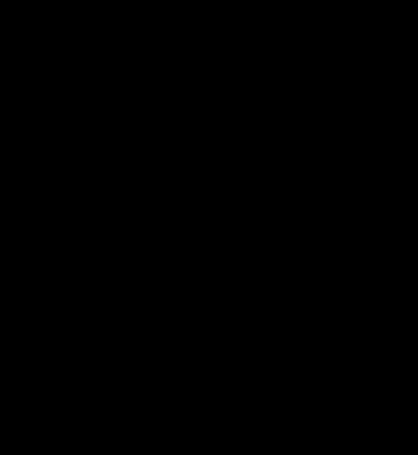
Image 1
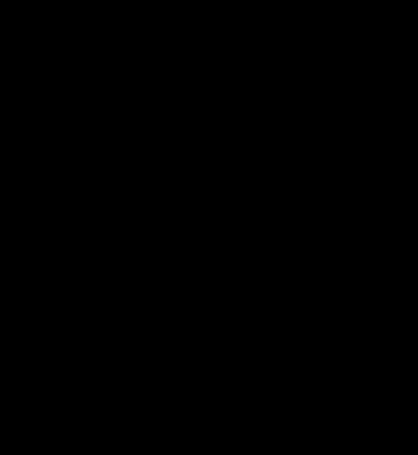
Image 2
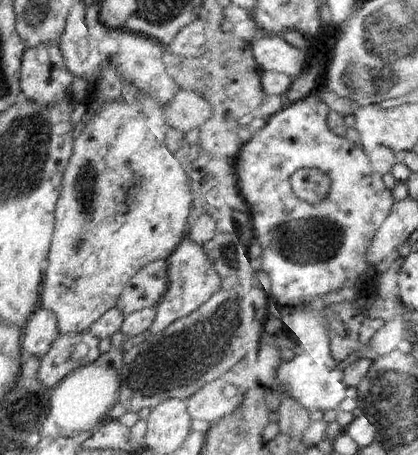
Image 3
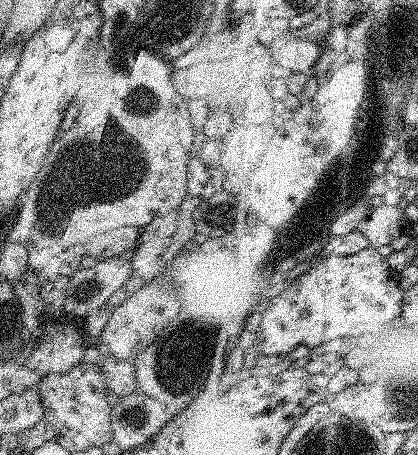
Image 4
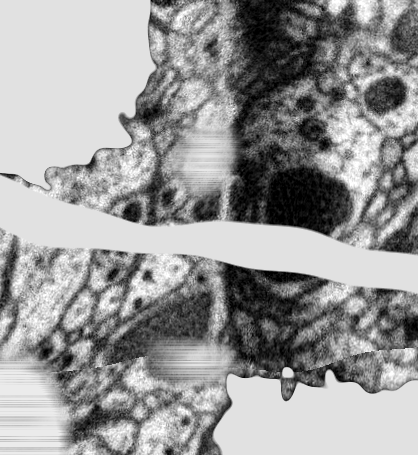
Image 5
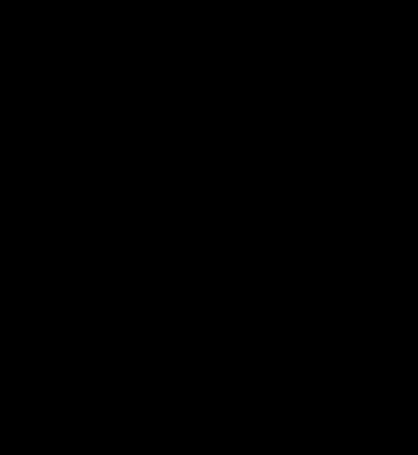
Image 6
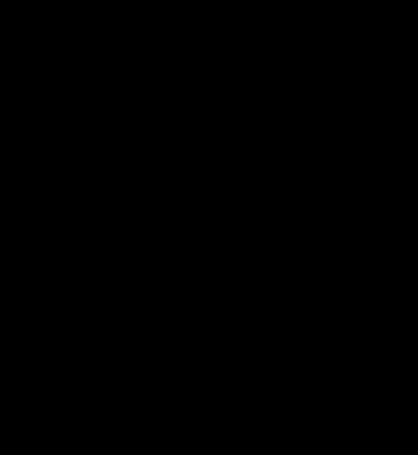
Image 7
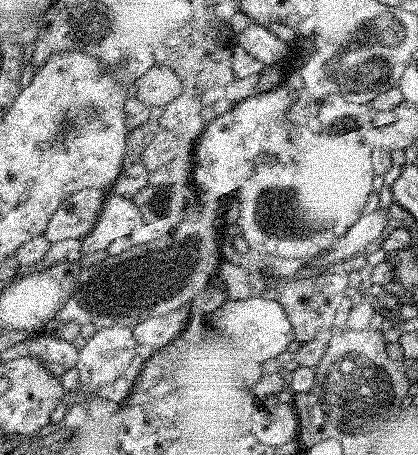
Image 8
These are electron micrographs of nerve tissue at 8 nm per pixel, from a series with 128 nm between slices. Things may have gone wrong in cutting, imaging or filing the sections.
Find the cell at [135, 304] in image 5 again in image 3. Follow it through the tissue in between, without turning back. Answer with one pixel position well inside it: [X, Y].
[193, 281]

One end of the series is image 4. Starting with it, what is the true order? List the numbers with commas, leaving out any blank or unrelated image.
4, 3, 8, 5

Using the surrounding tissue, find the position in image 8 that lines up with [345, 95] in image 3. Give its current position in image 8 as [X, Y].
[319, 90]

